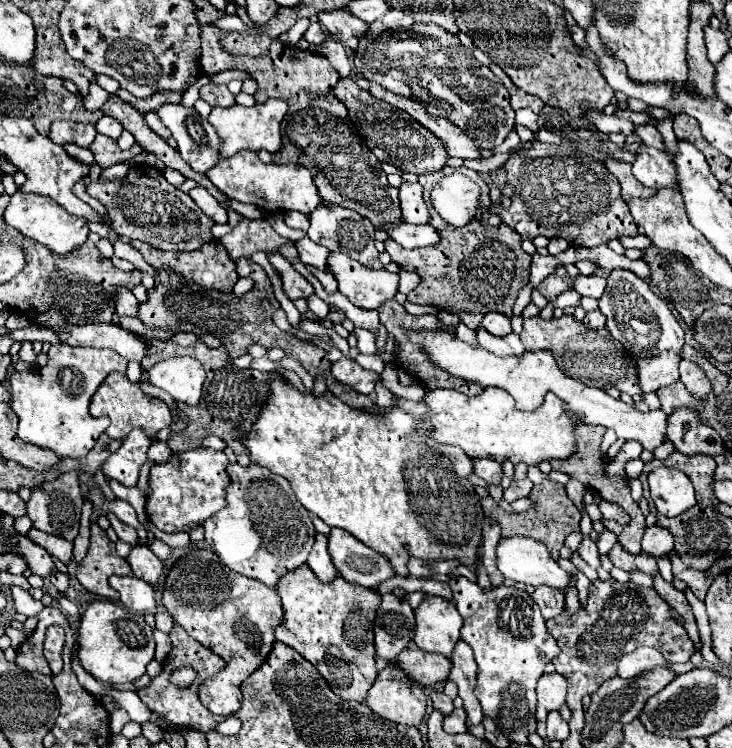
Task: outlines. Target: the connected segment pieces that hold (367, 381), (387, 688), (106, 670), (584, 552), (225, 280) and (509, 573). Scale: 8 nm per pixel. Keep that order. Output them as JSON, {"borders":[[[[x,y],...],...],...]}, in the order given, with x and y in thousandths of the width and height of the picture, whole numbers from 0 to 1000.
{"borders":[[[[466,479],[463,484],[455,487],[452,492],[452,500],[469,511],[469,513],[477,513],[480,519],[485,519],[488,524],[493,527],[507,527],[510,519],[512,519],[512,511],[518,508],[518,500],[515,497],[504,497],[504,495],[496,495],[485,481],[480,479]]],[[[529,890],[515,901],[512,914],[501,925],[499,941],[518,957],[553,968],[553,971],[572,971],[581,949],[583,949],[583,930],[578,917],[564,909],[545,909],[540,904],[553,904],[551,896]]],[[[146,802],[124,805],[111,824],[105,864],[111,890],[141,914],[171,914],[193,906],[198,901],[198,890],[209,882],[212,869],[209,842],[195,829],[195,821],[179,818]]],[[[796,714],[796,722],[794,722],[788,738],[791,738],[791,743],[794,743],[807,759],[818,759],[818,757],[821,757],[821,754],[818,754],[818,738],[816,738],[816,730],[813,730],[813,725],[810,725],[805,717]]],[[[182,324],[182,329],[195,340],[195,345],[201,348],[201,353],[206,353],[209,358],[234,356],[245,366],[261,369],[261,374],[266,374],[277,385],[294,385],[294,388],[302,388],[302,390],[316,390],[318,382],[321,382],[321,377],[324,377],[321,353],[310,342],[310,334],[305,332],[305,326],[299,326],[299,324],[283,324],[272,334],[264,334],[264,337],[225,337],[225,334],[209,332],[206,326],[198,326],[198,324]]],[[[714,717],[684,719],[676,743],[679,759],[690,773],[720,783],[747,781],[755,786],[775,786],[777,767],[761,757],[745,727],[736,727],[734,722]]]]}

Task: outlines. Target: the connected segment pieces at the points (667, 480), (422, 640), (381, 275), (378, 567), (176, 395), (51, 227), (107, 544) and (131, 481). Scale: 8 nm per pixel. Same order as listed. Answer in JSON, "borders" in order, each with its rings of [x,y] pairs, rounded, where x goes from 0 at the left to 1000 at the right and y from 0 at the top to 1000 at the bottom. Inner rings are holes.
{"borders":[[[[895,626],[887,634],[887,655],[895,679],[908,690],[928,690],[949,674],[949,658],[944,642],[922,626]]],[[[583,794],[567,813],[567,829],[564,858],[581,872],[597,872],[616,880],[633,834],[622,805]]],[[[469,337],[449,340],[447,361],[458,369],[463,390],[499,414],[518,412],[518,406],[537,398],[542,390],[542,366],[529,361],[504,361]]],[[[452,706],[449,741],[460,765],[485,781],[515,786],[520,778],[540,770],[534,751],[523,741],[507,735],[471,709]]],[[[242,476],[212,487],[204,495],[204,513],[234,527],[239,537],[269,543],[275,519],[280,511],[280,495],[272,481],[258,476]]],[[[20,257],[15,262],[12,275],[7,278],[4,294],[12,302],[23,305],[31,316],[56,324],[59,329],[64,329],[75,340],[92,340],[92,337],[97,337],[100,332],[105,332],[108,326],[113,326],[119,321],[119,313],[122,313],[119,294],[113,289],[94,286],[75,267],[70,267],[64,262],[56,262],[56,259],[45,259],[45,257]]],[[[124,701],[124,722],[116,746],[105,754],[102,770],[113,781],[116,789],[160,802],[163,794],[149,783],[149,770],[176,770],[179,759],[173,749],[160,743],[157,727],[146,719],[146,714],[133,703]]],[[[184,575],[179,578],[163,596],[160,604],[154,604],[143,620],[141,634],[146,642],[157,642],[168,650],[184,650],[190,639],[190,626],[201,615],[201,599],[206,596],[206,588],[195,583],[195,578]]]]}

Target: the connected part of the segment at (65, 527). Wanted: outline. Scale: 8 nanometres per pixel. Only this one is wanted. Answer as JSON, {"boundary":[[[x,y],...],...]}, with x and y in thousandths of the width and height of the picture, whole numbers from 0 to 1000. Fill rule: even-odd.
{"boundary":[[[97,628],[92,634],[83,634],[72,644],[59,647],[59,652],[51,652],[48,658],[42,658],[42,668],[37,671],[37,690],[42,693],[45,706],[64,711],[64,714],[75,714],[75,717],[89,719],[94,725],[100,725],[105,719],[108,695],[111,695],[111,676],[113,676],[111,652],[108,652],[108,634],[111,634],[111,628]]]}

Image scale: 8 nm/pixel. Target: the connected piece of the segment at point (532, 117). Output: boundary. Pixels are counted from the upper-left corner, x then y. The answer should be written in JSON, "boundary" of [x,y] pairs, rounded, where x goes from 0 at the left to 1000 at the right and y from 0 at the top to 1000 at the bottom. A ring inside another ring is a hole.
{"boundary":[[[706,147],[704,152],[706,152],[706,158],[704,158],[706,166],[720,168],[723,174],[731,174],[734,171],[734,152],[728,147]]]}

